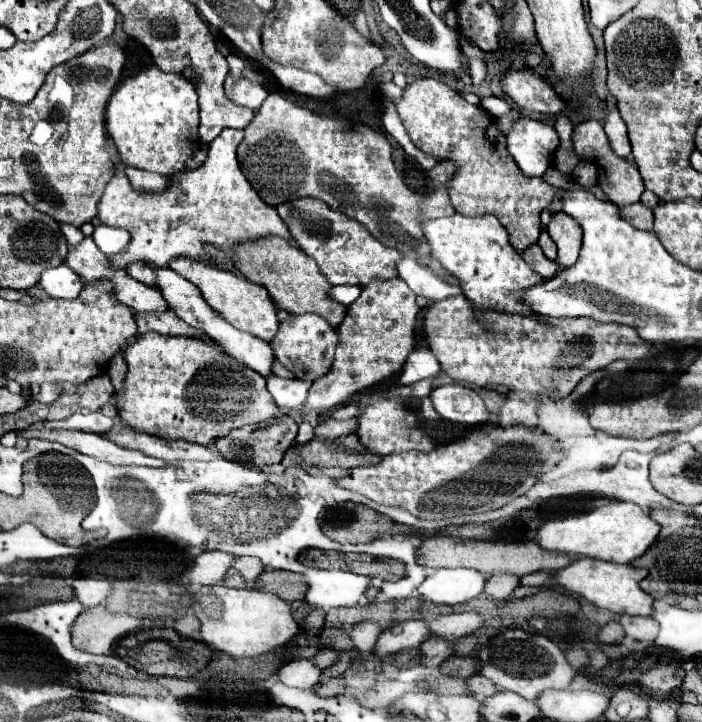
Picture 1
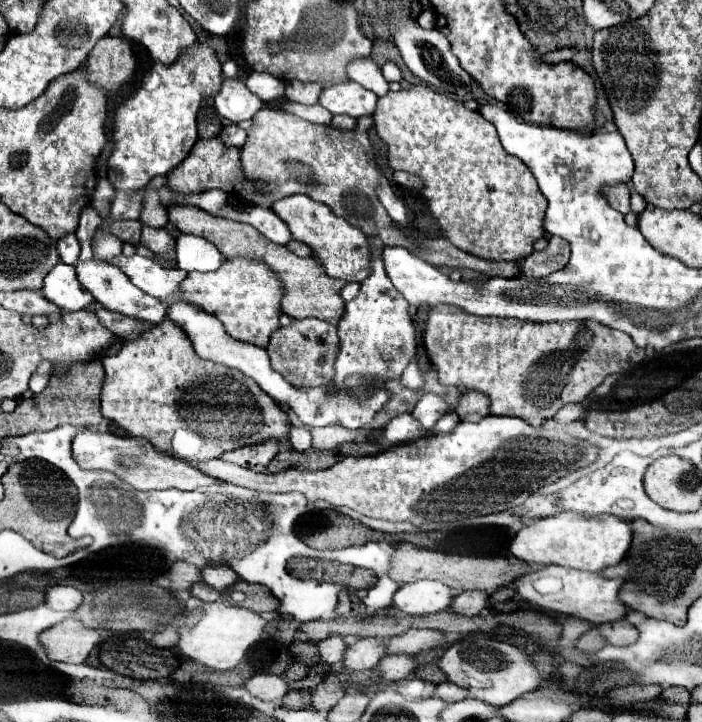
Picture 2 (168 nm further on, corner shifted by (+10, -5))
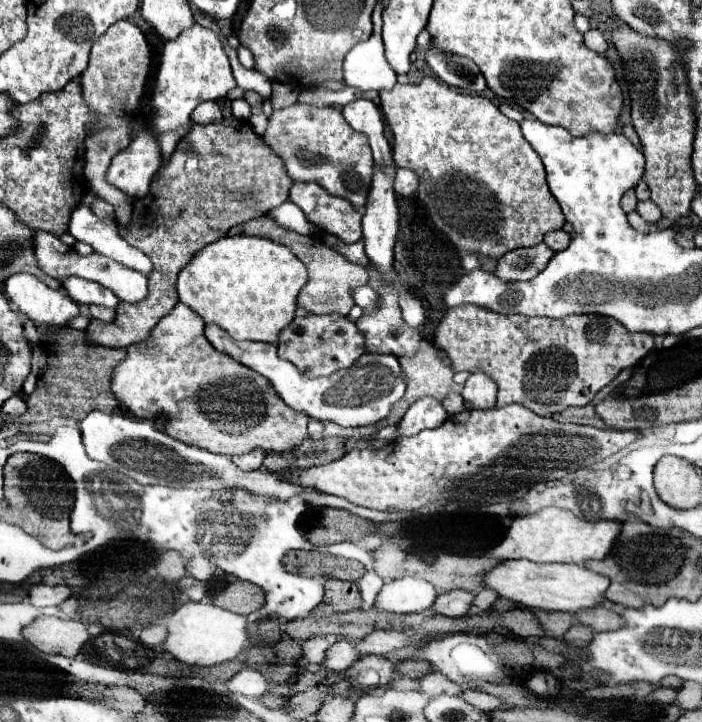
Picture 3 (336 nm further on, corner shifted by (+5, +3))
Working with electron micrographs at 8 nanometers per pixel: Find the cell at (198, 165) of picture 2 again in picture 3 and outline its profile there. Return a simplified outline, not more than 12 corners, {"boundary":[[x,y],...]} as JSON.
{"boundary":[[193,124],[121,236],[149,294],[89,344],[147,338],[197,250],[289,198],[247,124]]}

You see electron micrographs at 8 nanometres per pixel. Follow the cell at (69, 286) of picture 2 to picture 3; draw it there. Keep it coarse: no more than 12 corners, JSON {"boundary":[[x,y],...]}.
{"boundary":[[79,276],[59,280],[77,304],[115,308],[117,296]]}

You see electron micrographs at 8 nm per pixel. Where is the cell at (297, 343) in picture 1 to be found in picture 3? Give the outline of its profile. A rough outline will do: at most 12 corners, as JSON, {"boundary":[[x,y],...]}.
{"boundary":[[341,314],[297,316],[279,358],[307,378],[349,368],[365,340]]}

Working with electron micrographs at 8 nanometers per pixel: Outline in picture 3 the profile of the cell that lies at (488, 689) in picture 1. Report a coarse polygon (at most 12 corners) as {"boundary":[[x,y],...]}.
{"boundary":[[441,672],[421,678],[421,690],[429,696],[463,692]]}

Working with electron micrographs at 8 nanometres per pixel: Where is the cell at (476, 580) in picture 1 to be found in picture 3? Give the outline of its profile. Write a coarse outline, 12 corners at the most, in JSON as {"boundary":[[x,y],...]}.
{"boundary":[[421,578],[387,582],[375,602],[381,612],[429,610],[437,588]]}

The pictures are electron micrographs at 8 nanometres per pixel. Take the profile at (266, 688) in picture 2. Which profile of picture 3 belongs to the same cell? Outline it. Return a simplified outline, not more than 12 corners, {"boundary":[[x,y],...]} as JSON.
{"boundary":[[243,668],[229,682],[231,692],[259,698],[271,684],[259,670]]}

